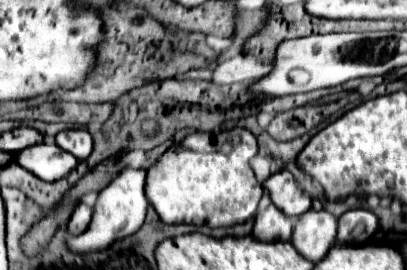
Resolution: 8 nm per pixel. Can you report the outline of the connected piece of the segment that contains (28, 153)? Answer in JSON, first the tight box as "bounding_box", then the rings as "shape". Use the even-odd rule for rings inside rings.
{"bounding_box":[16,144,80,182],"shape":[[[38,144],[24,148],[24,152],[16,154],[16,162],[44,182],[62,180],[80,164],[72,154],[64,152],[56,144]]]}

